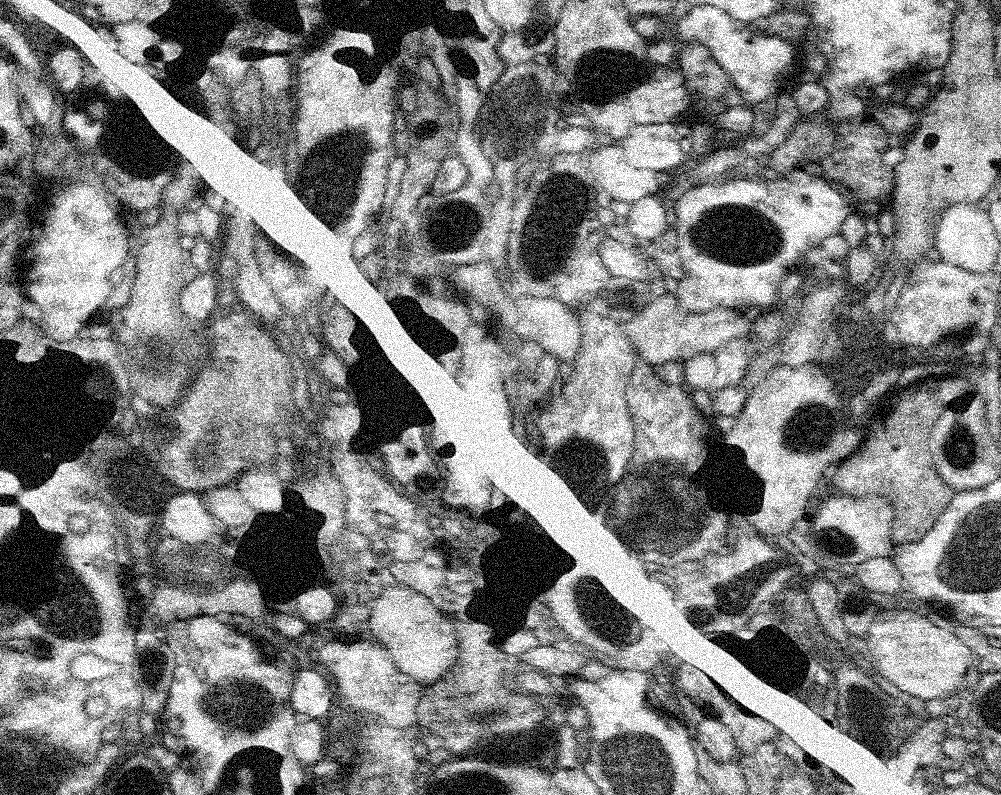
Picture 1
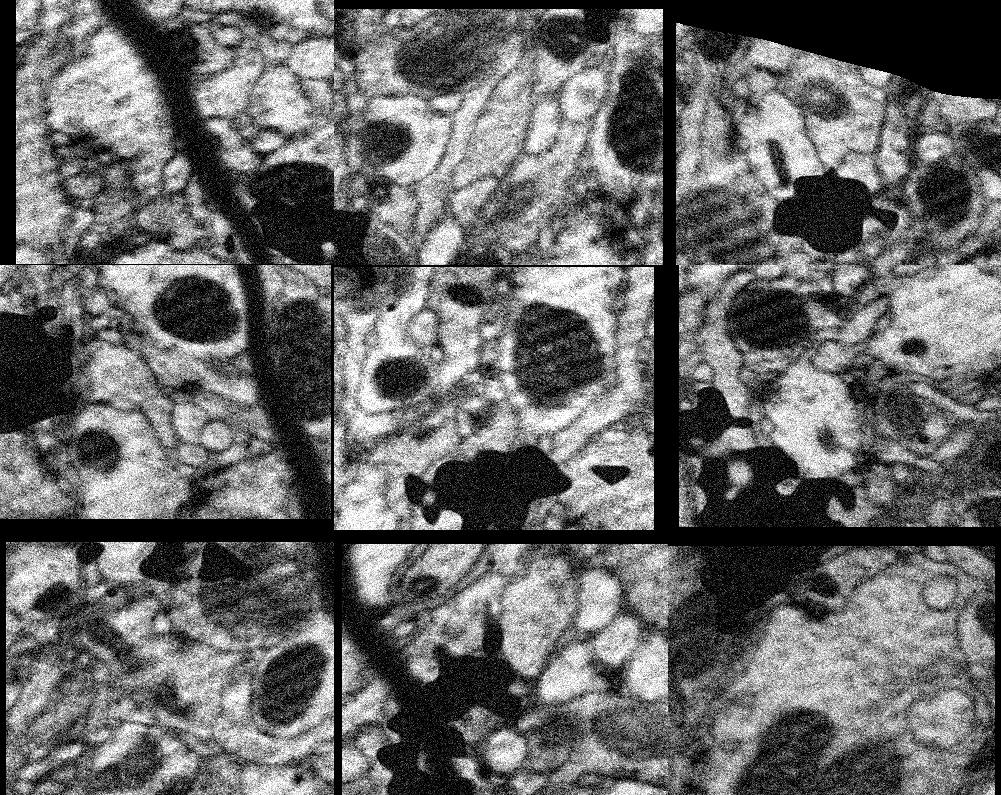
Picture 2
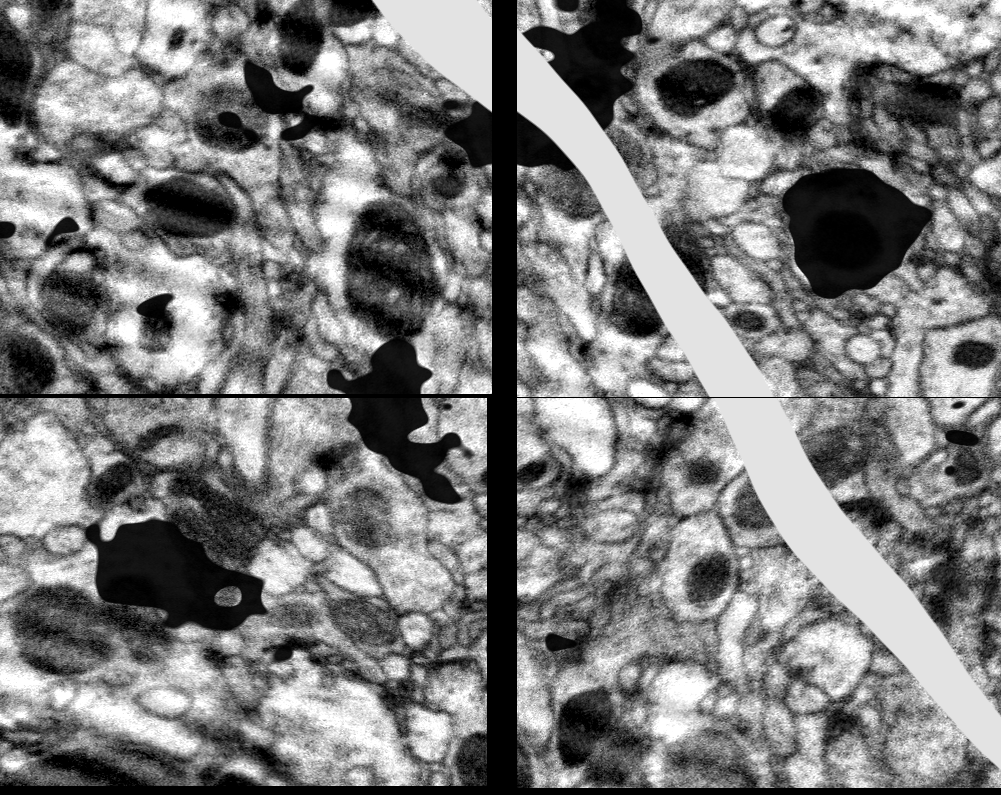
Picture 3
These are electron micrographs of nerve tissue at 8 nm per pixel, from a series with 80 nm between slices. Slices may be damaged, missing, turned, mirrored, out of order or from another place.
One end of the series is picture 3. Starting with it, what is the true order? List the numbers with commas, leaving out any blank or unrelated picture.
3, 2, 1

